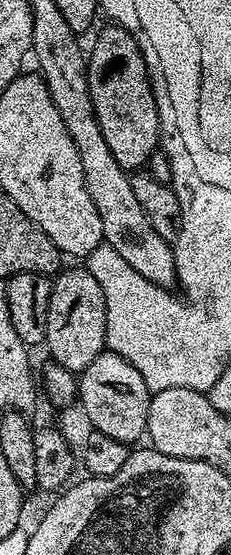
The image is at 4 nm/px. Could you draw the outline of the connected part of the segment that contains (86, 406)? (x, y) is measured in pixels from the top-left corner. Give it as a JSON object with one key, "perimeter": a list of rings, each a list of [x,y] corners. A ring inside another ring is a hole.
{"perimeter":[[[110,351],[99,353],[78,378],[78,404],[91,421],[94,432],[109,435],[109,439],[134,443],[139,436],[143,437],[152,396],[141,371]]]}

